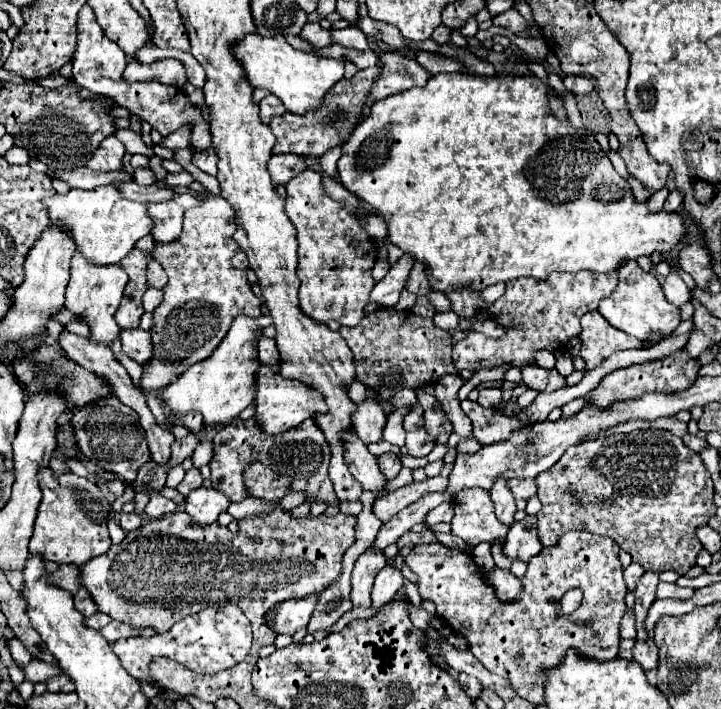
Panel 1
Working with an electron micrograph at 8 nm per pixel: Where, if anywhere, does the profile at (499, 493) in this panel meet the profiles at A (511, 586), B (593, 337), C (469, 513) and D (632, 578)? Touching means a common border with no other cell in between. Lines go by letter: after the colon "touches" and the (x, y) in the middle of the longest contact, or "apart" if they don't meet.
A: apart
B: apart
C: touches (494, 511)
D: apart

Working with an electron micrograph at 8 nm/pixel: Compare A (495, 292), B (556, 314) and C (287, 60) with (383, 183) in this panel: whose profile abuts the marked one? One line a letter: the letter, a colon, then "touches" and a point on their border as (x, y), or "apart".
A: touches (492, 285)
B: touches (560, 272)
C: apart

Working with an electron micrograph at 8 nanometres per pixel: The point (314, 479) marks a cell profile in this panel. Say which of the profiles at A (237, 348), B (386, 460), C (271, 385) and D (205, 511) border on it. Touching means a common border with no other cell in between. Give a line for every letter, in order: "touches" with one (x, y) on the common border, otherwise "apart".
A: touches (229, 422)
B: apart
C: touches (279, 432)
D: touches (222, 493)

